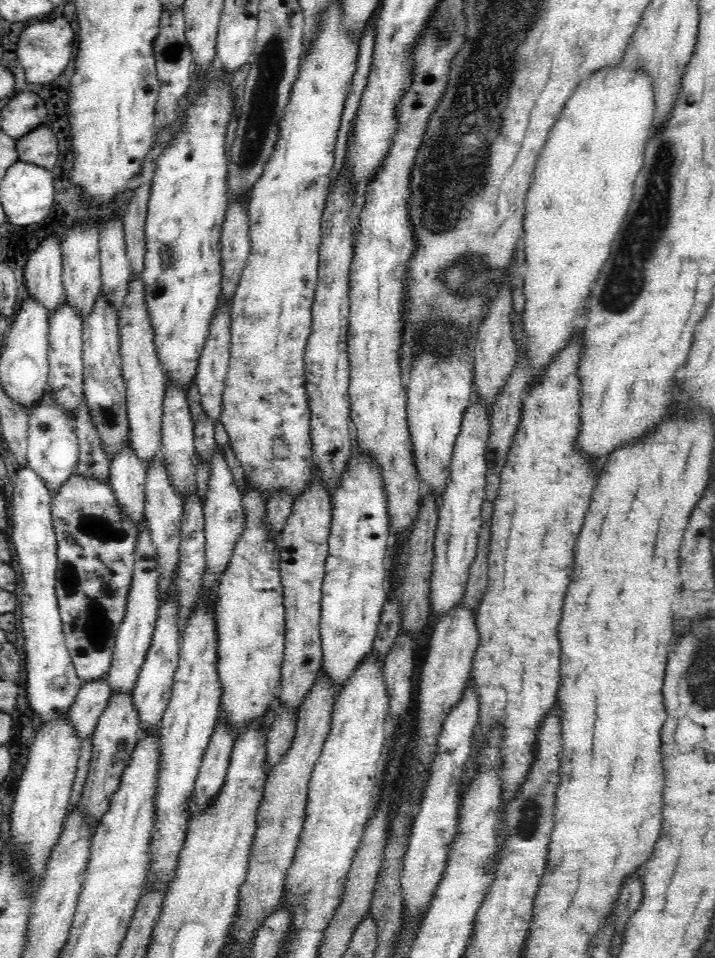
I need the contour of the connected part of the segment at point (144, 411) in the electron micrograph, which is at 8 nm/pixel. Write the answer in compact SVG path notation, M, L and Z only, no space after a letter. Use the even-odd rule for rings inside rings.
M142 275L132 277L128 284L128 294L119 314L119 337L122 361L122 374L126 387L126 404L129 417L130 448L143 462L144 468L152 464L153 458L161 452L162 444L162 406L165 400L166 378L160 366L154 344L154 333L144 301Z

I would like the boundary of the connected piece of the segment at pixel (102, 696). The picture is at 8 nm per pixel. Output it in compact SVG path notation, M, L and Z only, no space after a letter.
M107 679L83 685L78 690L78 696L69 710L69 717L81 742L93 736L98 726L98 718L104 712L104 706L108 704L110 697L111 690L107 686Z

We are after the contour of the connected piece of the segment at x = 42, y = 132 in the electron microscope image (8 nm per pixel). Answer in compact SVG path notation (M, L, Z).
M39 126L33 132L16 139L19 160L36 164L52 171L58 164L57 139L48 126Z

